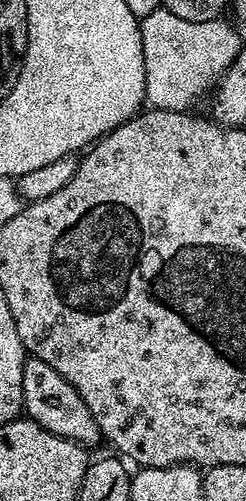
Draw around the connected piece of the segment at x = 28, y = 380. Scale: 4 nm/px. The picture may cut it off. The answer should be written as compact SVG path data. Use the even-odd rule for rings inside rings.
M25 358L22 369L22 397L27 418L42 425L42 429L58 437L73 439L75 443L88 449L92 449L96 442L101 442L102 436L94 421L94 413L86 409L86 401L82 401L78 389L74 389L74 385L70 385L70 381L66 381L66 377L58 373L58 369L50 369L46 361Z

